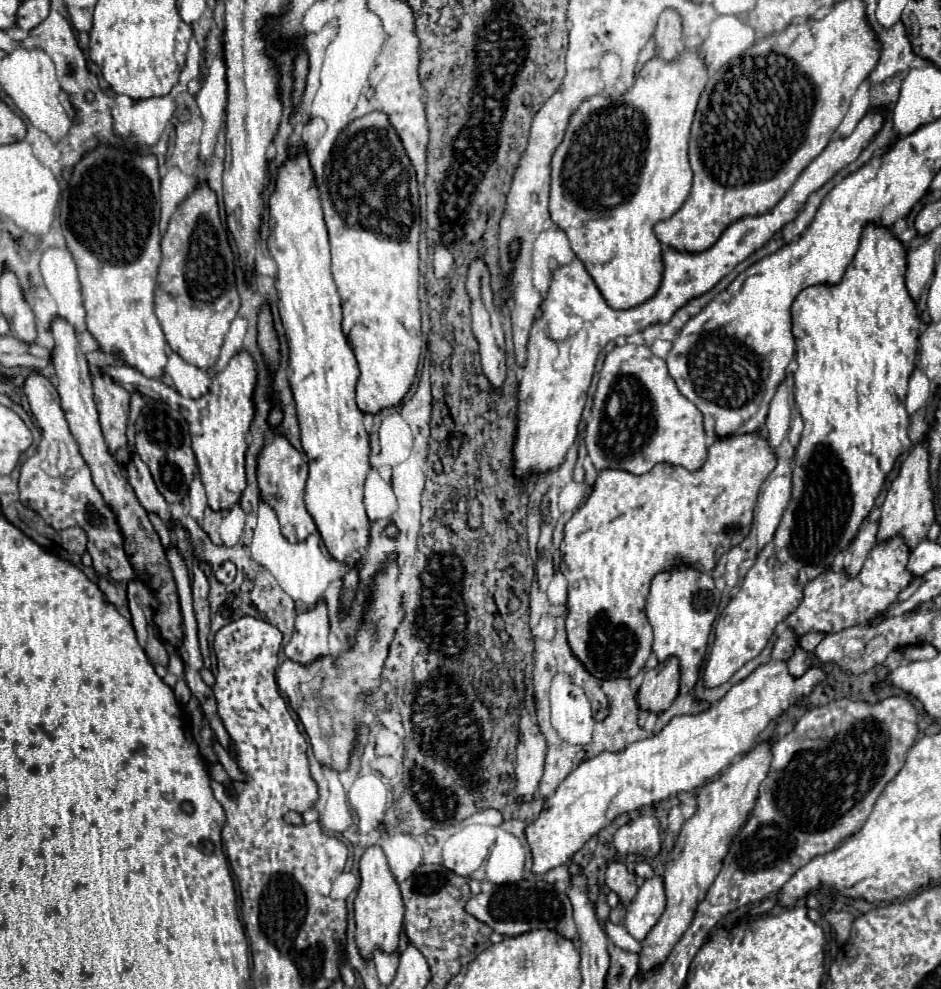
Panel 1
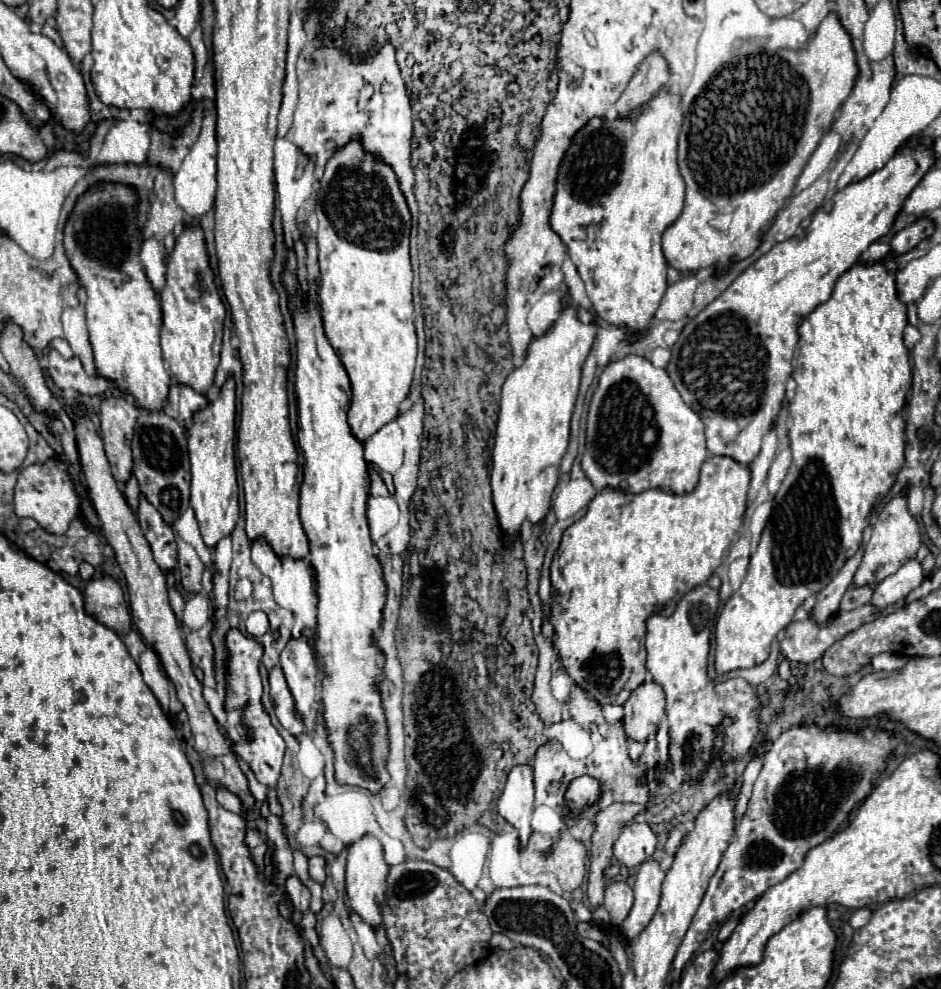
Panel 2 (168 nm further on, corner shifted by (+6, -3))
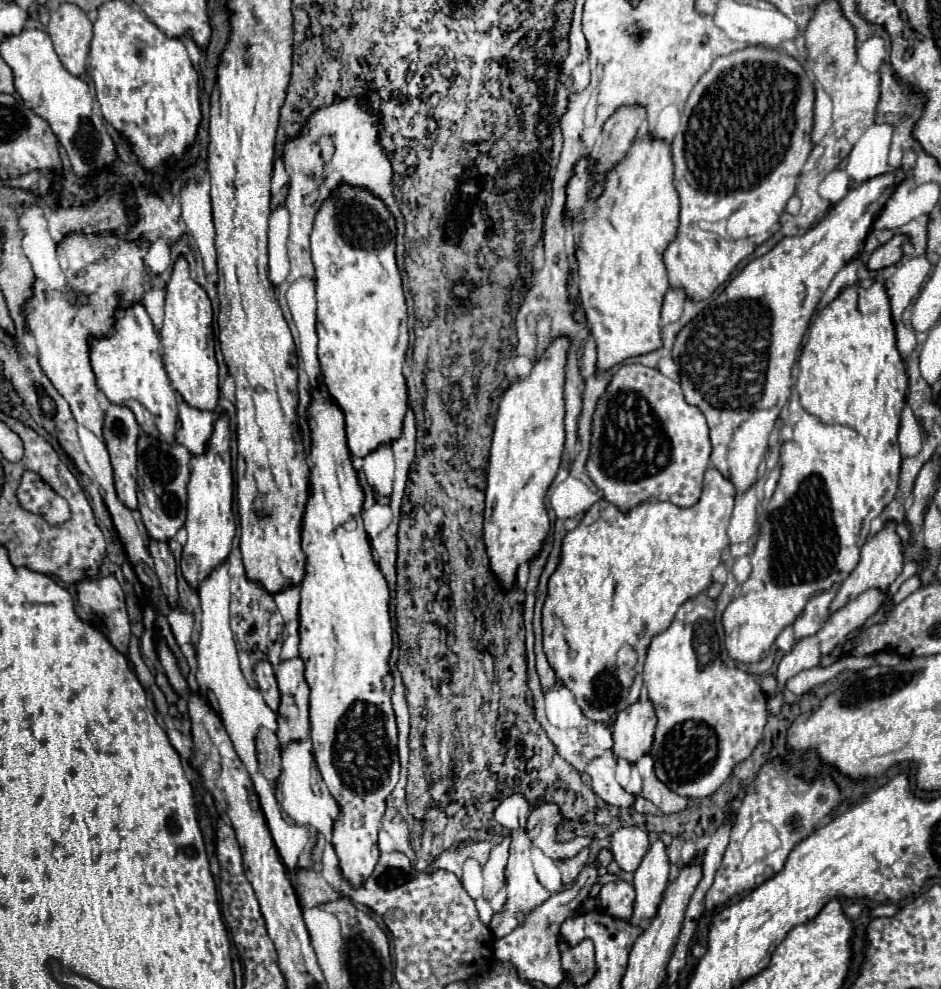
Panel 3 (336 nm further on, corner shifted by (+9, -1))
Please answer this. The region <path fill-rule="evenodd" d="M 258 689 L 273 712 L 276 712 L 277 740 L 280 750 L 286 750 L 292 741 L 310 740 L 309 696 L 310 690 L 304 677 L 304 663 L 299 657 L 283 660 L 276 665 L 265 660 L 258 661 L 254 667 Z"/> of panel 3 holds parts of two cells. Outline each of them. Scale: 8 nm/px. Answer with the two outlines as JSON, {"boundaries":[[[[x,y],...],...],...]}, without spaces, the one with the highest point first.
{"boundaries":[[[[295,657],[276,663],[274,672],[280,693],[276,712],[276,735],[280,750],[284,751],[292,741],[310,740],[310,690],[305,681],[301,658]]],[[[263,660],[255,664],[254,672],[258,689],[263,695],[263,700],[266,700],[267,706],[269,706],[273,712],[277,712],[280,702],[280,693],[274,668],[274,663]]]]}

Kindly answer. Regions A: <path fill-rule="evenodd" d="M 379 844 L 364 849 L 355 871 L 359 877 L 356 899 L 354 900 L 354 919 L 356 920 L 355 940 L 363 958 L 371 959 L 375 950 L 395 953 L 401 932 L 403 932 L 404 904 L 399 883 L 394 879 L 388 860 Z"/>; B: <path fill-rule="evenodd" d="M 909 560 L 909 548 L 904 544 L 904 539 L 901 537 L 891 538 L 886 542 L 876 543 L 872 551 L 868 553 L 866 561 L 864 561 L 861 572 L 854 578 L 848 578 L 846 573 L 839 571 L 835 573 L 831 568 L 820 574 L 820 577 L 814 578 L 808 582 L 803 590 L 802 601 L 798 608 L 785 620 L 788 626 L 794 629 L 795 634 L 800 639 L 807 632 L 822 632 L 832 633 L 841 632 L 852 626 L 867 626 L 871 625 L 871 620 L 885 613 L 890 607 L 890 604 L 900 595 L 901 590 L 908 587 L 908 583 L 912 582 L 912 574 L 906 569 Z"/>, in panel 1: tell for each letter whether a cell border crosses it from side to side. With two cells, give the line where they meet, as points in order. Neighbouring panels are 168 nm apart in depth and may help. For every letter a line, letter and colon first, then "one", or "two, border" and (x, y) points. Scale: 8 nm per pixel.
A: one
B: one

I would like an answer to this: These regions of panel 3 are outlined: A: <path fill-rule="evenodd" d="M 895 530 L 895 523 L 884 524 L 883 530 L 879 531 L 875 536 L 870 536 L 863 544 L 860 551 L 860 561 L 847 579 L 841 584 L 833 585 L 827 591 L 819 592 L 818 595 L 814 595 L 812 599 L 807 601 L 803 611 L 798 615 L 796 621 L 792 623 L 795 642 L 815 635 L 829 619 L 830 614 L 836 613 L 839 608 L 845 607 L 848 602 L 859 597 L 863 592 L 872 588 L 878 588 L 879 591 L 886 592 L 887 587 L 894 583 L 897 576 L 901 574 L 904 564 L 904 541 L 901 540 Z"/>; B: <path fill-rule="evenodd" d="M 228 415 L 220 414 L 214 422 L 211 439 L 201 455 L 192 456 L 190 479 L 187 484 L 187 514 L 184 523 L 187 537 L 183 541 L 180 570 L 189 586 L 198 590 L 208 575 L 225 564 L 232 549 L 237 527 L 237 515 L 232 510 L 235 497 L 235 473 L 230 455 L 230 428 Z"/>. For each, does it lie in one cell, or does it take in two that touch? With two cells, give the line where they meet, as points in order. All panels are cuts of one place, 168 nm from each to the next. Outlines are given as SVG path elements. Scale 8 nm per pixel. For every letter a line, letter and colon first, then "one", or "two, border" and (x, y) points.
A: two, border (840, 584), (830, 602), (830, 613)
B: one

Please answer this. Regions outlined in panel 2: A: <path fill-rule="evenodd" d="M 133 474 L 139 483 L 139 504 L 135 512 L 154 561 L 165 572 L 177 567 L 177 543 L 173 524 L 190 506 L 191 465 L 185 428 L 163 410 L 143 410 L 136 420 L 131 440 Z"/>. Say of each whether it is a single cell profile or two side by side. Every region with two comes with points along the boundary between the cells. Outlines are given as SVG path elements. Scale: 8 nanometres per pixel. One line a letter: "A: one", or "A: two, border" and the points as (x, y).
A: two, border (141, 491), (145, 498), (161, 514), (162, 518), (172, 526)

